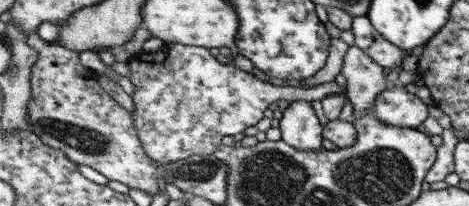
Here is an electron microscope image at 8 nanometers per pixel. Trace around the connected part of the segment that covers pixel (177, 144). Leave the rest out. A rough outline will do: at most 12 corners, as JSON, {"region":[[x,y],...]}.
{"region":[[163,43],[125,63],[132,127],[157,163],[207,156],[278,100],[205,47]]}

